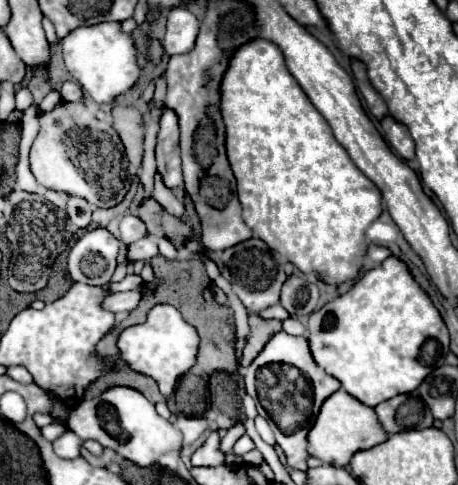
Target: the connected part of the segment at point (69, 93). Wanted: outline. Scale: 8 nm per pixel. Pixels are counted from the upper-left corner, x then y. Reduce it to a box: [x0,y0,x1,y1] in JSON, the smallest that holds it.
[61,82,83,102]

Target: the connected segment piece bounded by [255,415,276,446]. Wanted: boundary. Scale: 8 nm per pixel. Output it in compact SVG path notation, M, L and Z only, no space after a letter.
M258 415L255 418L255 427L258 431L258 433L260 434L261 438L265 442L267 442L271 446L274 446L276 444L274 435L273 435L266 419L264 419L263 417Z

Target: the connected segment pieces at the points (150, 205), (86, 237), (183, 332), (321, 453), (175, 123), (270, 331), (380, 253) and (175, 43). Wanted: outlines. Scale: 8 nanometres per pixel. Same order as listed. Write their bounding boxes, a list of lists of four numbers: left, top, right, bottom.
[[139,198,191,248],[69,226,119,286],[118,304,199,396],[307,390,387,468],[157,108,183,188],[241,312,281,366],[367,244,391,262],[163,8,199,54]]

